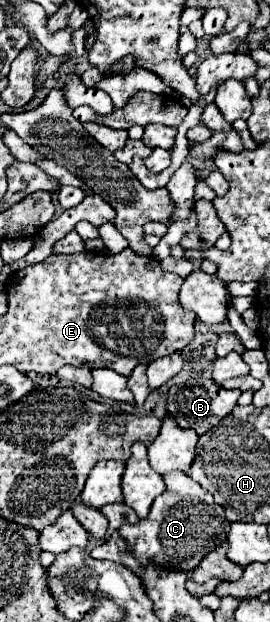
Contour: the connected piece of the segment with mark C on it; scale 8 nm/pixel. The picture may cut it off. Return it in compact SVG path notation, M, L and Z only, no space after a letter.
M170 471L164 475L164 483L166 491L152 503L148 519L134 525L124 523L124 527L120 527L120 535L130 543L130 551L142 565L152 559L162 567L192 571L208 551L226 539L230 523L226 521L222 507L214 503L212 495L186 473Z

